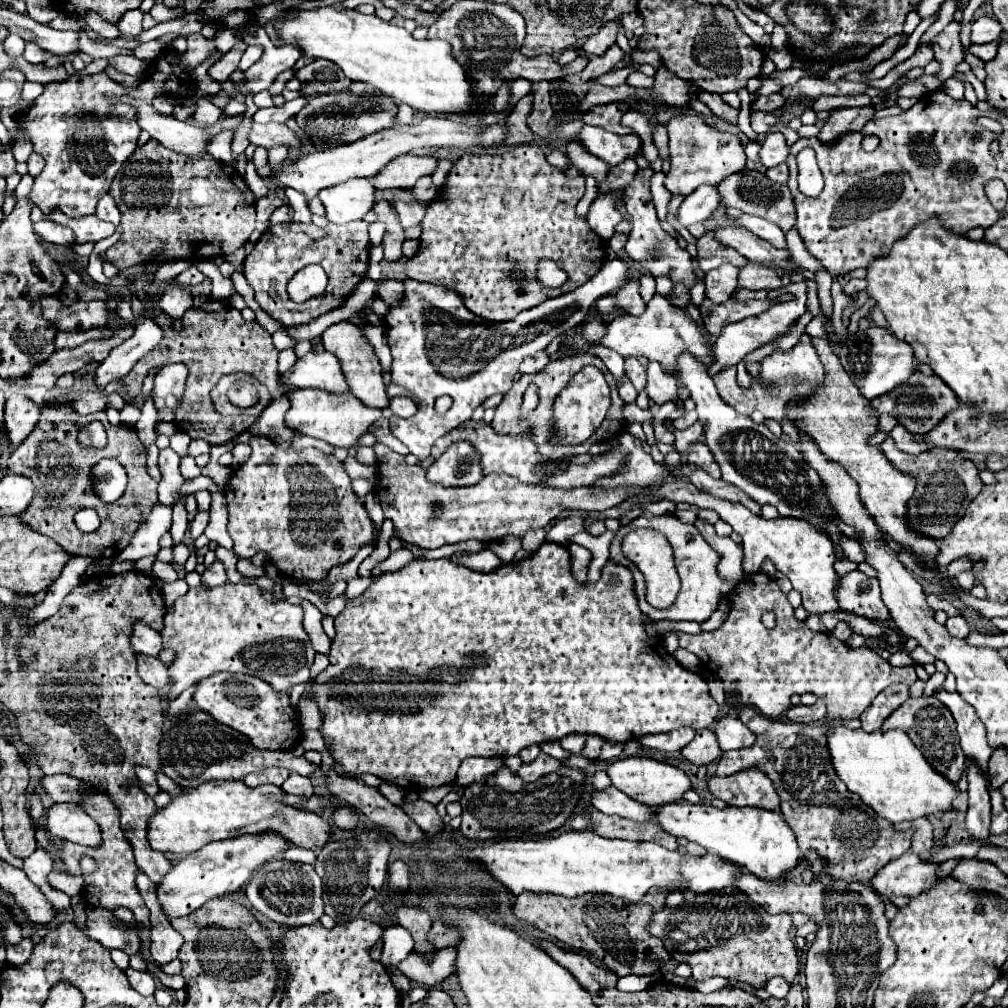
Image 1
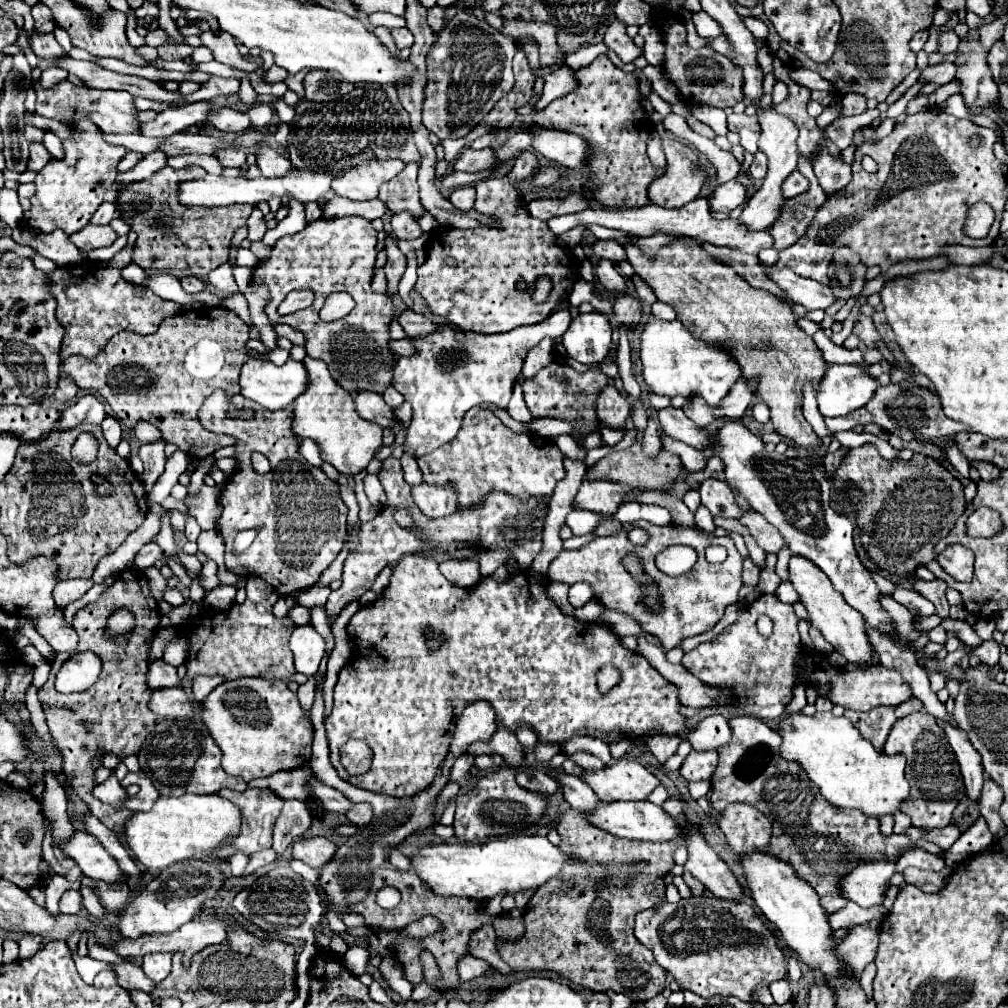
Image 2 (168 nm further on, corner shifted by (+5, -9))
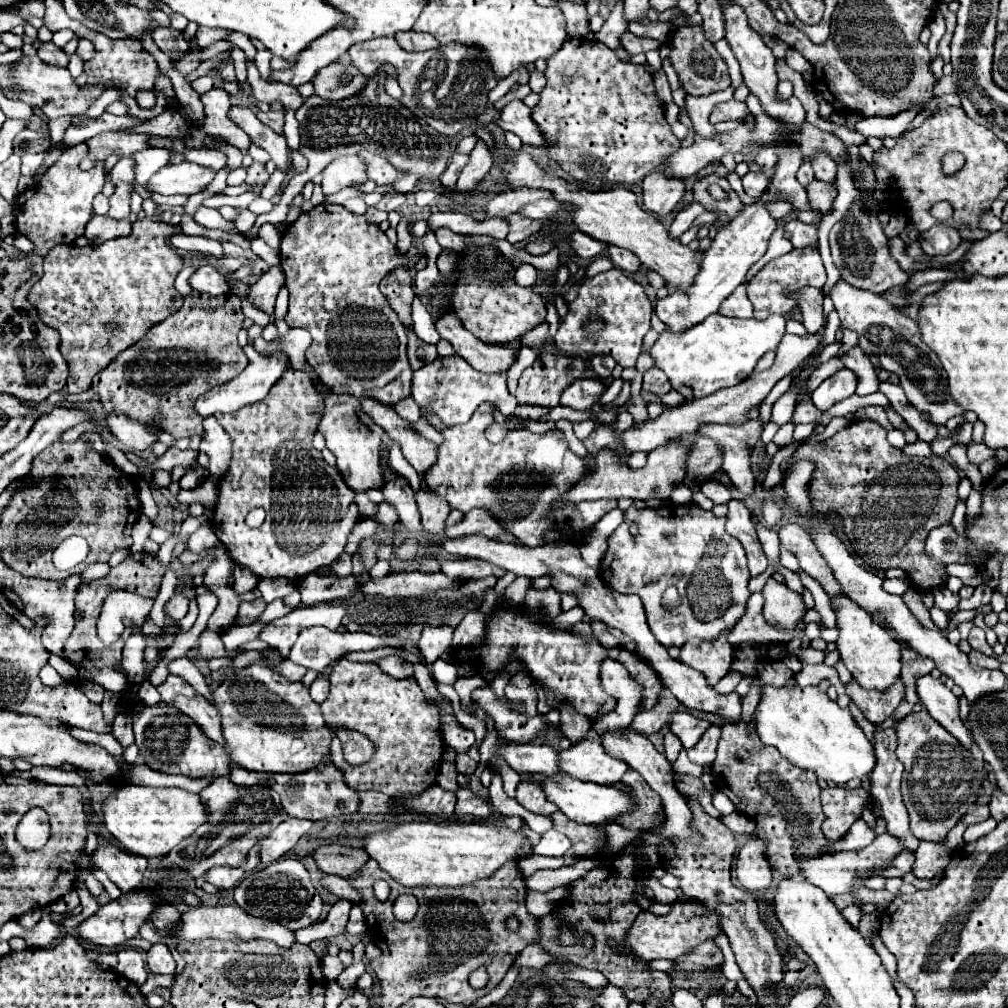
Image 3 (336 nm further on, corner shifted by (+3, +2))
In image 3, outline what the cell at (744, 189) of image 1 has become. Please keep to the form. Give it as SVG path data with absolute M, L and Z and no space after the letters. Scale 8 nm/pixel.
M789 221L785 225L785 231L791 235L791 243L793 247L807 247L817 243L817 227L815 225L807 225L803 221Z

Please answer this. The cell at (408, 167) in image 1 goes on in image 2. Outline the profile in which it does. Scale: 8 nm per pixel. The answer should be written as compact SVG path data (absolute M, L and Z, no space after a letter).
M369 160L353 166L335 182L331 182L331 190L337 196L349 200L373 200L379 194L379 186L395 178L405 164L401 160Z

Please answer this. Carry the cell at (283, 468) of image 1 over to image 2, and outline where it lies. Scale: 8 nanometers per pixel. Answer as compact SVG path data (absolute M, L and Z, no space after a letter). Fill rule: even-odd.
M217 390L201 406L199 420L207 430L217 432L217 434L229 434L235 438L235 460L239 462L239 468L222 487L220 494L222 514L219 524L217 524L219 534L225 540L225 566L231 572L235 572L239 578L249 578L249 576L263 578L267 584L271 584L283 596L317 584L321 572L325 568L329 568L329 564L341 552L343 542L347 538L347 522L345 522L347 520L347 506L341 500L337 484L331 478L327 478L321 468L311 466L299 454L299 440L291 430L293 406L287 406L281 410L267 410L267 408L259 406L257 402L243 398L241 394L227 396L227 394L223 394L223 390ZM231 410L253 410L253 418L249 418L249 420L231 418L229 416ZM253 452L261 452L271 462L271 470L267 474L261 476L253 470L253 464L251 464ZM243 530L255 530L257 538L253 540L253 546L249 546L245 552L235 554L233 540Z

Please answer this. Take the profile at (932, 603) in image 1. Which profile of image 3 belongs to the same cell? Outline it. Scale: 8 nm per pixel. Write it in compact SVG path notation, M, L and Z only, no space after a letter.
M973 627L973 629L971 629L971 633L969 633L969 645L971 645L973 649L985 653L985 655L993 655L993 649L991 649L991 645L989 645L987 639L985 639L985 631L979 629L979 627Z

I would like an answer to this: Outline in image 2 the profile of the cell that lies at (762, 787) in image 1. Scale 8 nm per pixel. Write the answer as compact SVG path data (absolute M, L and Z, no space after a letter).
M729 806L719 816L719 828L737 856L767 852L771 842L771 822L753 806Z

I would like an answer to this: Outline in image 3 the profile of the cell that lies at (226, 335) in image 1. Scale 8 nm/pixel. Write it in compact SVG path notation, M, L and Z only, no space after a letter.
M193 293L191 297L185 297L183 307L175 315L151 327L141 341L121 351L109 367L101 369L95 375L91 389L99 395L107 411L121 411L121 415L129 415L129 419L147 419L149 415L153 415L153 411L161 411L161 415L165 415L165 431L175 439L203 437L203 419L189 415L189 411L193 411L193 401L197 401L197 395L203 395L205 391L209 391L209 387L235 379L245 369L247 359L237 343L237 333L243 325L243 319L245 315L241 309L241 299Z

